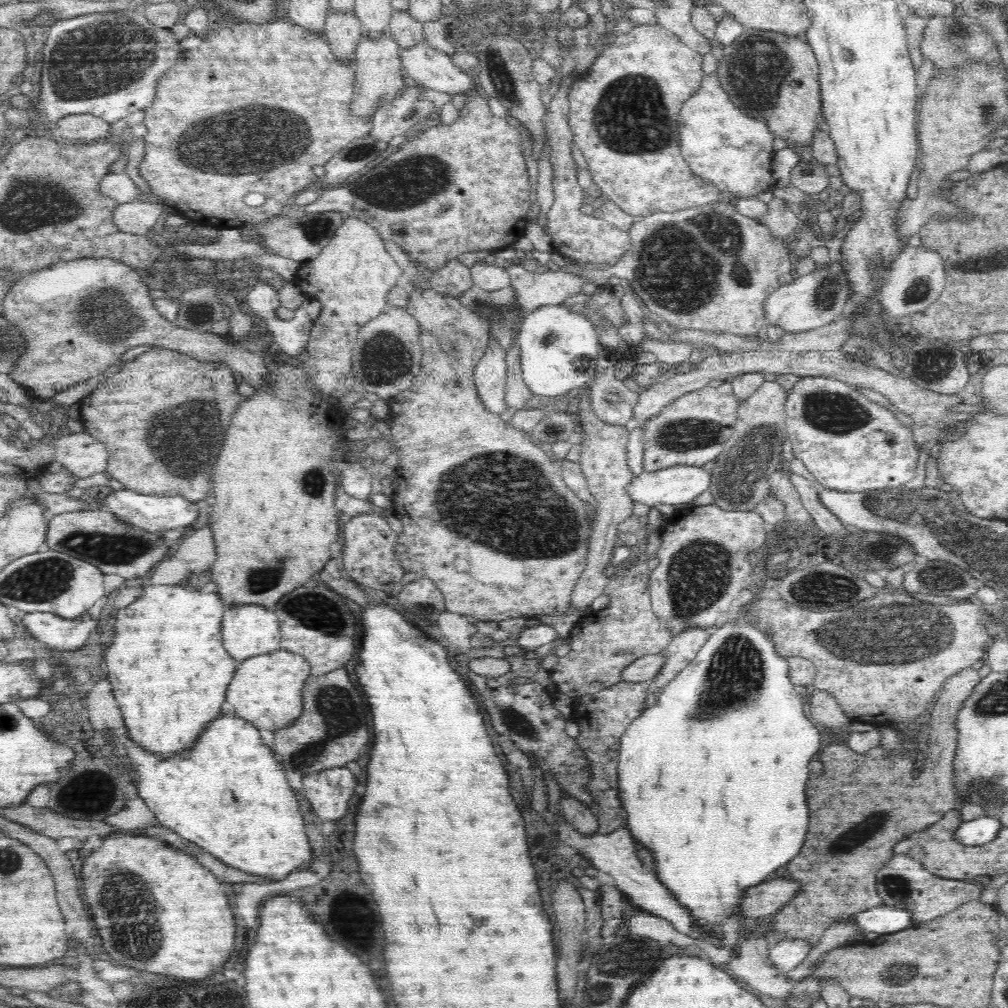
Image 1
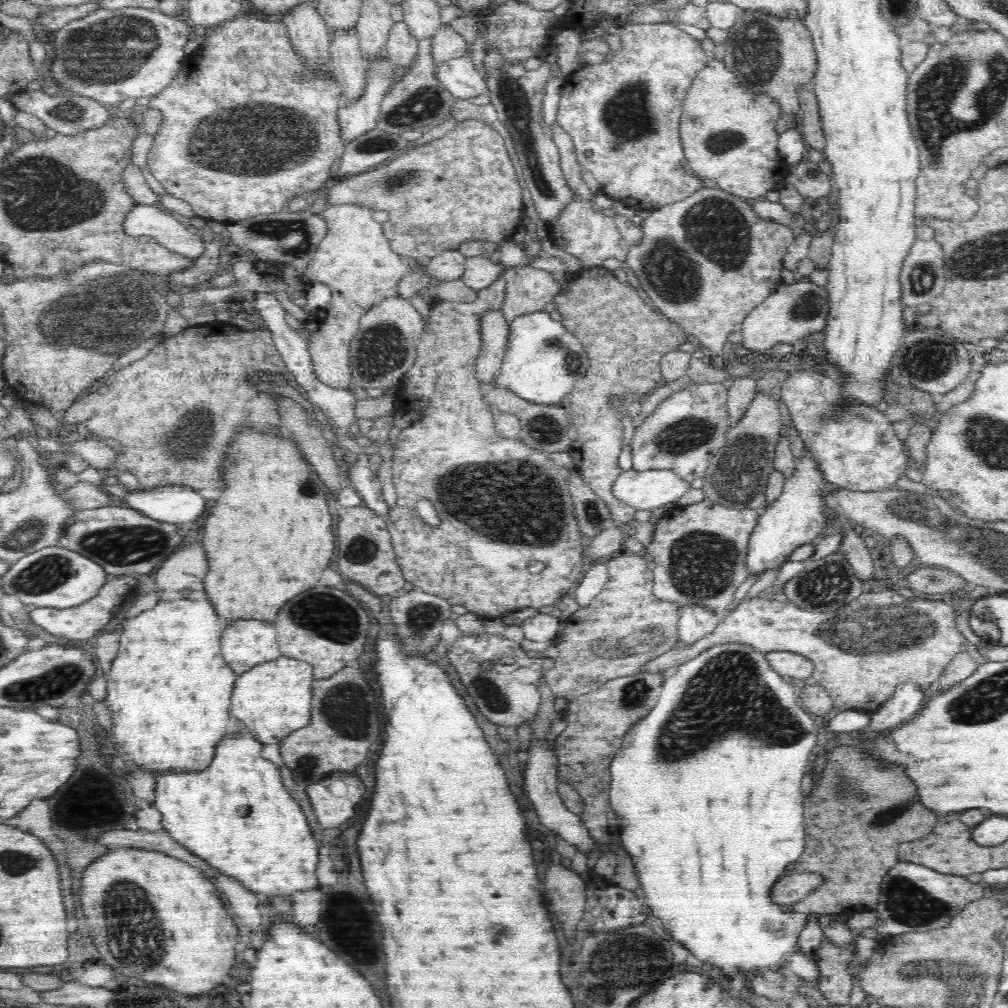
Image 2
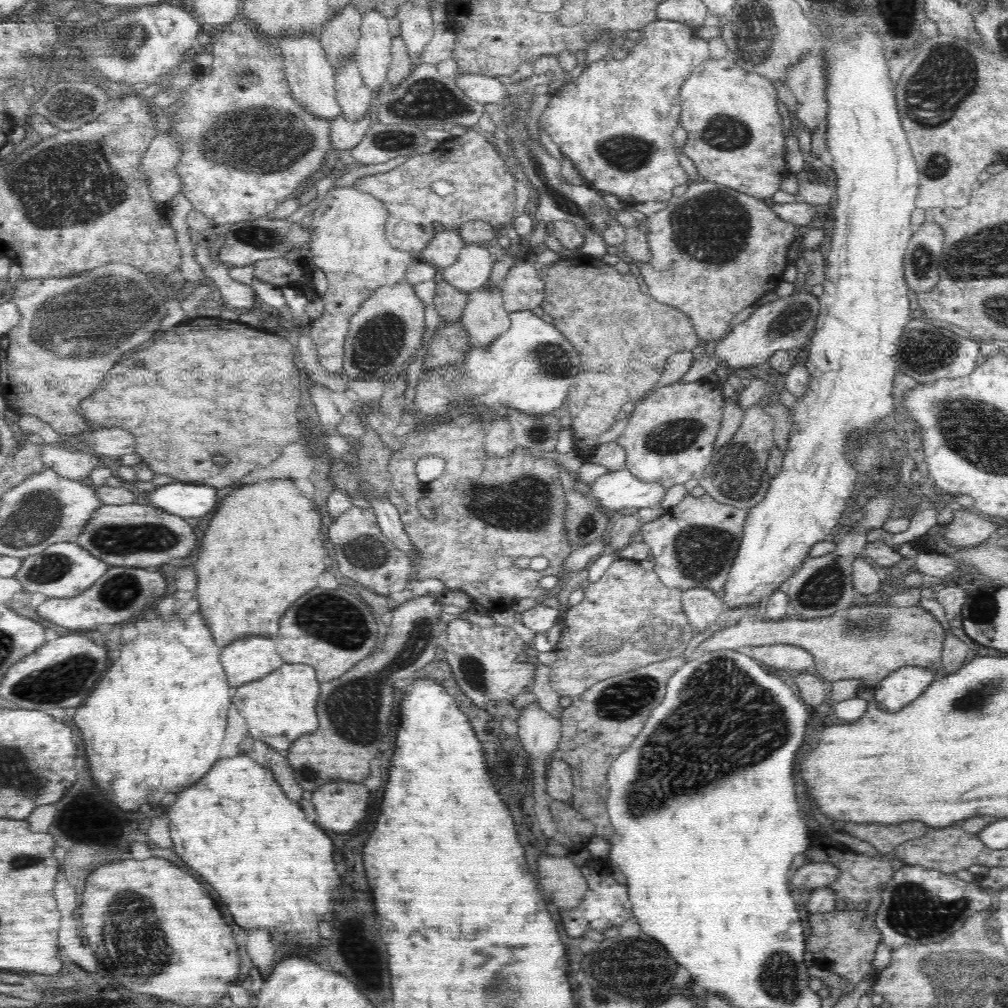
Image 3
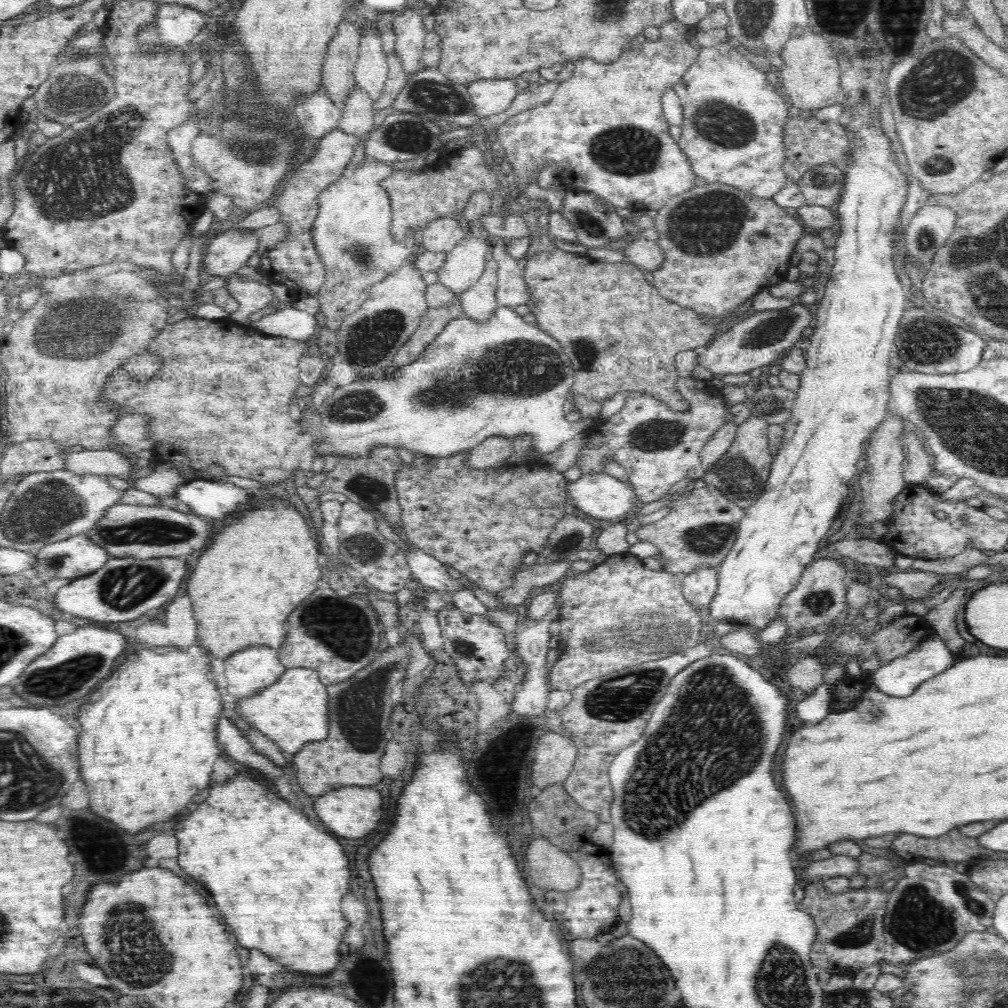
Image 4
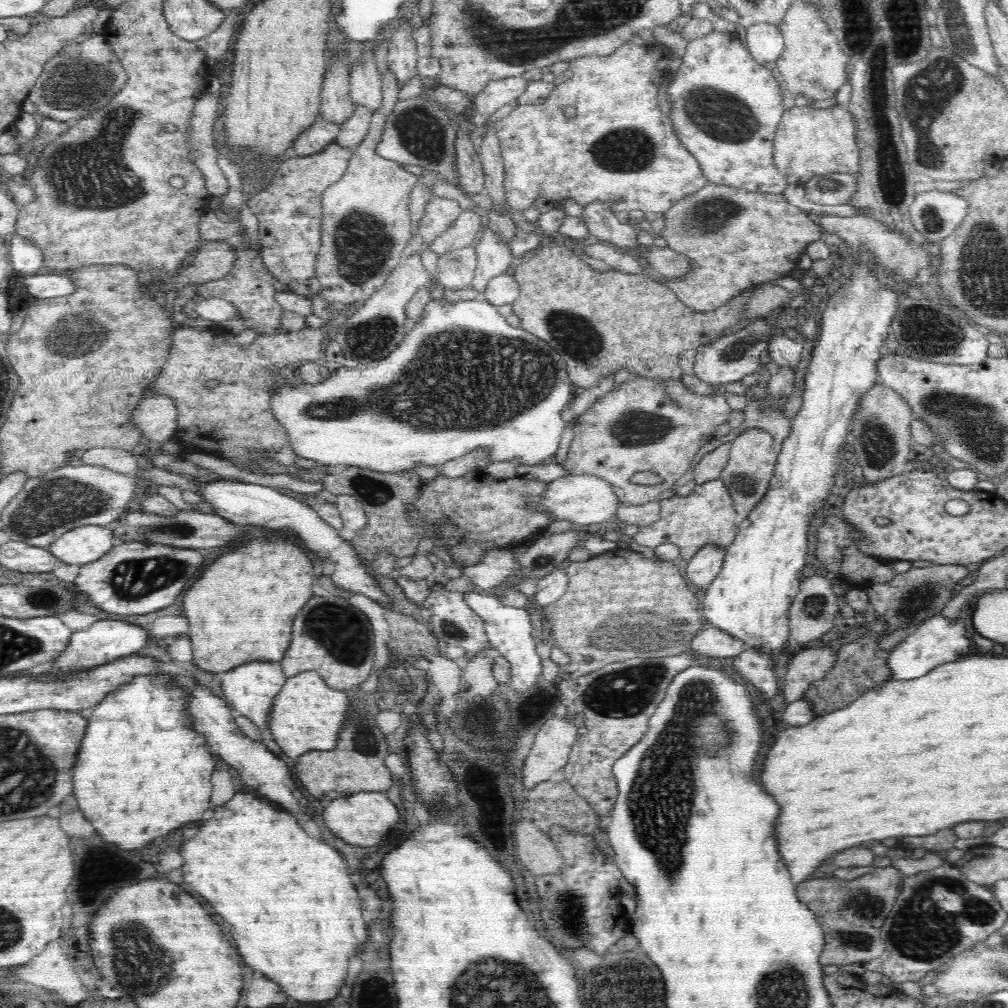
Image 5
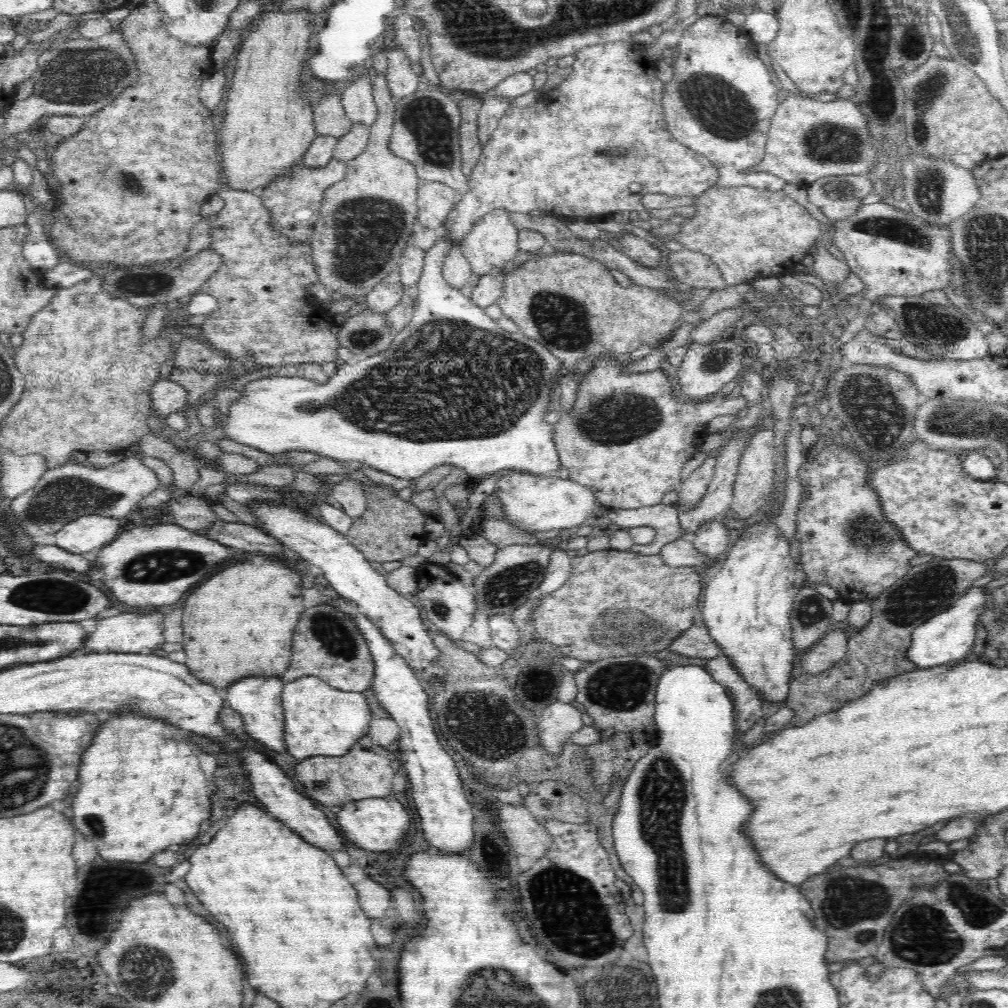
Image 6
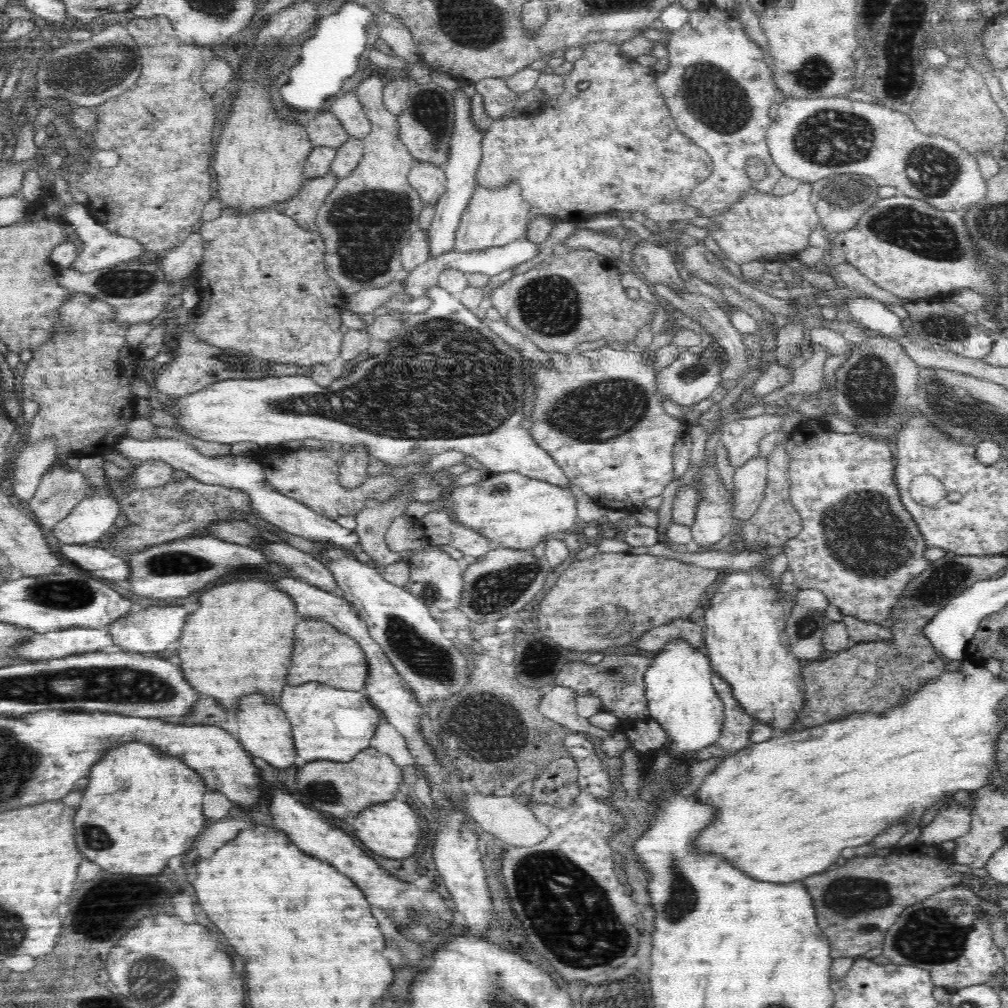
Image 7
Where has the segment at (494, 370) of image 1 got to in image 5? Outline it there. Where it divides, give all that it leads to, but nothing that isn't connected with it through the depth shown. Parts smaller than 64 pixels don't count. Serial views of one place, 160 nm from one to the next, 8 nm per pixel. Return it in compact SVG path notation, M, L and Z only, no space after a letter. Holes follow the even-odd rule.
M484 226L483 235L474 249L478 266L476 266L475 276L469 286L472 290L479 292L481 298L491 278L510 271L514 256L509 246L501 242L499 236L496 236L486 226Z

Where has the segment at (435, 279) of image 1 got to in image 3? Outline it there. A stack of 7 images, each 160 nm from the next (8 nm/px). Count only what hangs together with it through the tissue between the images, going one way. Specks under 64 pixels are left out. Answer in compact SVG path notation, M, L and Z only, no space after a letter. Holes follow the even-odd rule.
M437 226L436 236L428 242L423 251L424 263L430 263L440 270L446 266L452 266L459 258L464 248L461 235L453 230L445 230L445 226Z

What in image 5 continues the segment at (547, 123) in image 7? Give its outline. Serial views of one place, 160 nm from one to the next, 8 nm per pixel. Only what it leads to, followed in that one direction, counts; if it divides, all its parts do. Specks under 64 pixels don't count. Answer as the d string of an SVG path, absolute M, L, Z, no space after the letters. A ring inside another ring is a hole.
M635 41L626 43L615 54L608 57L586 56L569 61L569 79L564 83L555 84L548 100L544 100L544 103L519 106L495 126L505 166L504 193L506 193L506 201L508 201L510 208L515 211L524 211L533 206L533 202L538 197L546 197L550 202L553 202L554 206L560 206L564 200L570 198L582 207L594 201L609 202L612 203L612 209L616 213L622 212L622 210L642 210L644 213L658 212L664 214L676 204L676 201L681 201L682 198L706 186L707 178L702 174L696 157L682 146L680 139L676 137L670 118L664 116L658 108L660 82L664 82L664 74L668 75L669 72L673 72L677 64L678 61L675 58L668 58L668 54L664 54L664 50L656 50L656 46L652 46L652 50L646 50L644 44L639 45ZM462 210L460 216L454 220L454 224L446 232L440 234L434 242L422 247L421 250L429 248L440 258L457 248L472 246L473 237L482 226L484 226L484 220L473 210Z

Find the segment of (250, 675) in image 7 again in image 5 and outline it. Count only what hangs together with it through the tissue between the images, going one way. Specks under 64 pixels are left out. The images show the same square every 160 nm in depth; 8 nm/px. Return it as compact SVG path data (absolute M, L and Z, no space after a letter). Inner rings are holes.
M244 538L242 544L234 550L234 554L228 554L226 558L218 560L214 566L210 566L204 574L204 578L196 580L192 588L188 588L188 592L184 594L184 602L182 602L182 608L188 616L188 622L190 622L190 638L192 638L192 654L193 654L193 663L198 666L198 670L208 671L209 673L223 673L224 670L233 669L235 666L238 666L240 663L248 661L281 661L282 657L288 647L290 646L290 630L292 630L292 620L294 616L298 614L298 610L314 596L312 592L312 580L314 580L314 568L312 568L312 562L310 558L306 556L304 549L300 548L295 542L290 542L286 538ZM240 572L254 572L254 574L240 574ZM236 580L240 584L244 584L244 588L248 590L236 590Z

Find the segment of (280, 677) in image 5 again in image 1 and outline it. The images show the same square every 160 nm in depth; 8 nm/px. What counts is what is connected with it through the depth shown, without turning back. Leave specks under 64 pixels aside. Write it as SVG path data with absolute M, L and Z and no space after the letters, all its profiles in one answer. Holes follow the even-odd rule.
M234 605L224 609L224 620L221 626L222 644L235 661L268 654L281 648L281 632L276 616L276 608L258 605Z

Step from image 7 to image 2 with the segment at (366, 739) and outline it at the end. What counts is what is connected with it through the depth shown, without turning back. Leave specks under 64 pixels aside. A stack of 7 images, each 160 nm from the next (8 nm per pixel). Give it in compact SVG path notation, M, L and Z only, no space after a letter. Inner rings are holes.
M280 657L253 666L237 675L231 696L231 713L263 744L279 744L283 738L304 728L311 716L313 666L303 660Z

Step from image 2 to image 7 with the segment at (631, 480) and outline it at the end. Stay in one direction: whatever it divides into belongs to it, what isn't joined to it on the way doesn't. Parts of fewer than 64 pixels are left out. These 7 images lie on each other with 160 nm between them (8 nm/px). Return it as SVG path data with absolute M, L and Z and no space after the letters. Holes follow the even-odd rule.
M516 471L492 474L484 482L454 488L443 511L490 539L495 546L525 551L530 551L548 535L563 535L579 520L571 491Z

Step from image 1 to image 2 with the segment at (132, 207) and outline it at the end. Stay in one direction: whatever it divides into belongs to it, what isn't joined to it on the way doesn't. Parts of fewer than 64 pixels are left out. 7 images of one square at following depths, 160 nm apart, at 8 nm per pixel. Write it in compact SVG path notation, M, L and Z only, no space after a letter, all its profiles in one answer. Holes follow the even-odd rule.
M137 204L124 219L123 227L132 236L151 236L164 248L193 262L205 251L202 235L190 233L184 220L160 205Z

